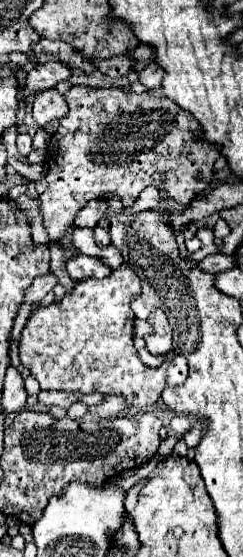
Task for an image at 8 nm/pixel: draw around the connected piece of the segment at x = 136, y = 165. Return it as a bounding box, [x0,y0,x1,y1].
[39,85,221,241]

